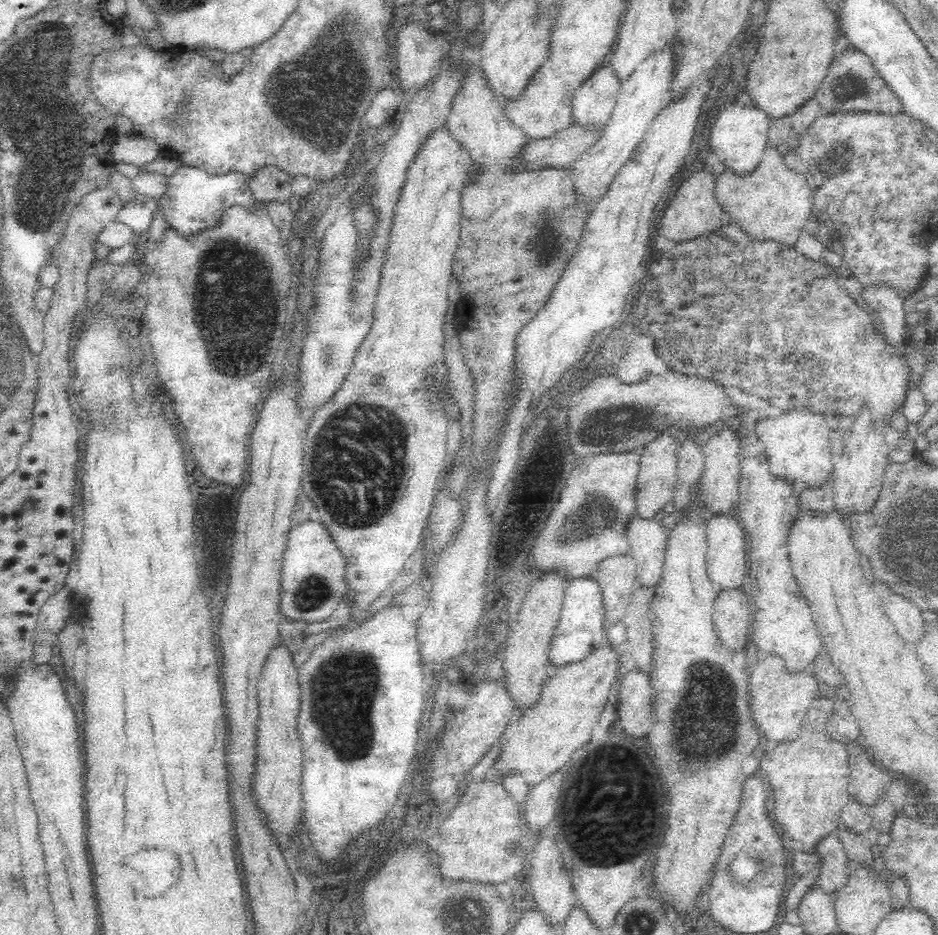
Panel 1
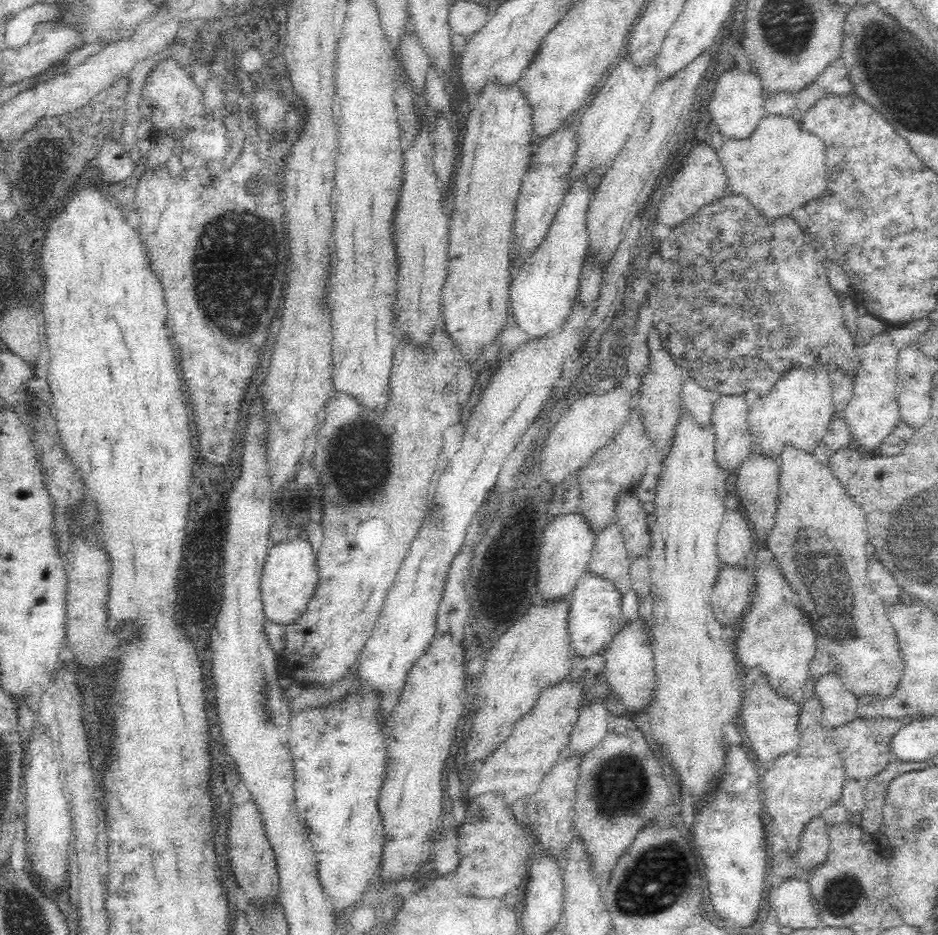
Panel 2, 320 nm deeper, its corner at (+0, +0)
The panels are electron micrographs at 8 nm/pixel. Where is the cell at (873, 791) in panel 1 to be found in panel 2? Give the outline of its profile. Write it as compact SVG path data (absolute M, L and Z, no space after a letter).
M859 718L832 730L832 738L844 758L844 766L846 766L846 774L848 778L852 778L858 782L865 784L873 776L876 776L881 770L888 766L888 763L896 759L892 752L893 738L911 721L911 718L904 719L882 719L875 718Z

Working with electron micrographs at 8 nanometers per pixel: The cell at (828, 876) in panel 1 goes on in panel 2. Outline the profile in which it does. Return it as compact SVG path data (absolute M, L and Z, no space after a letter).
M820 817L811 820L801 836L800 848L794 860L801 873L812 873L828 862L830 852L829 825Z

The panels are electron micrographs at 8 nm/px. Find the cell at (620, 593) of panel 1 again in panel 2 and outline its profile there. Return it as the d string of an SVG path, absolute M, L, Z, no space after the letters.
M609 526L595 536L587 571L596 573L603 580L612 582L618 594L630 590L630 566L632 559L627 553L623 534L618 526Z

